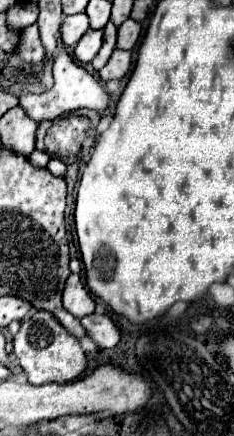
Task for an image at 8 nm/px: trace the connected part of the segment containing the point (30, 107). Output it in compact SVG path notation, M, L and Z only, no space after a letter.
M57 41L57 45L59 45L61 53L55 57L55 63L53 63L53 77L55 77L53 89L43 95L21 95L19 97L19 105L23 107L27 117L31 117L35 123L55 121L63 113L83 109L83 107L93 109L93 111L103 111L109 103L109 95L107 95L103 83L99 79L95 79L91 73L87 73L83 67L79 67L77 61L73 61L73 57L67 53L67 47L63 45L63 41Z

